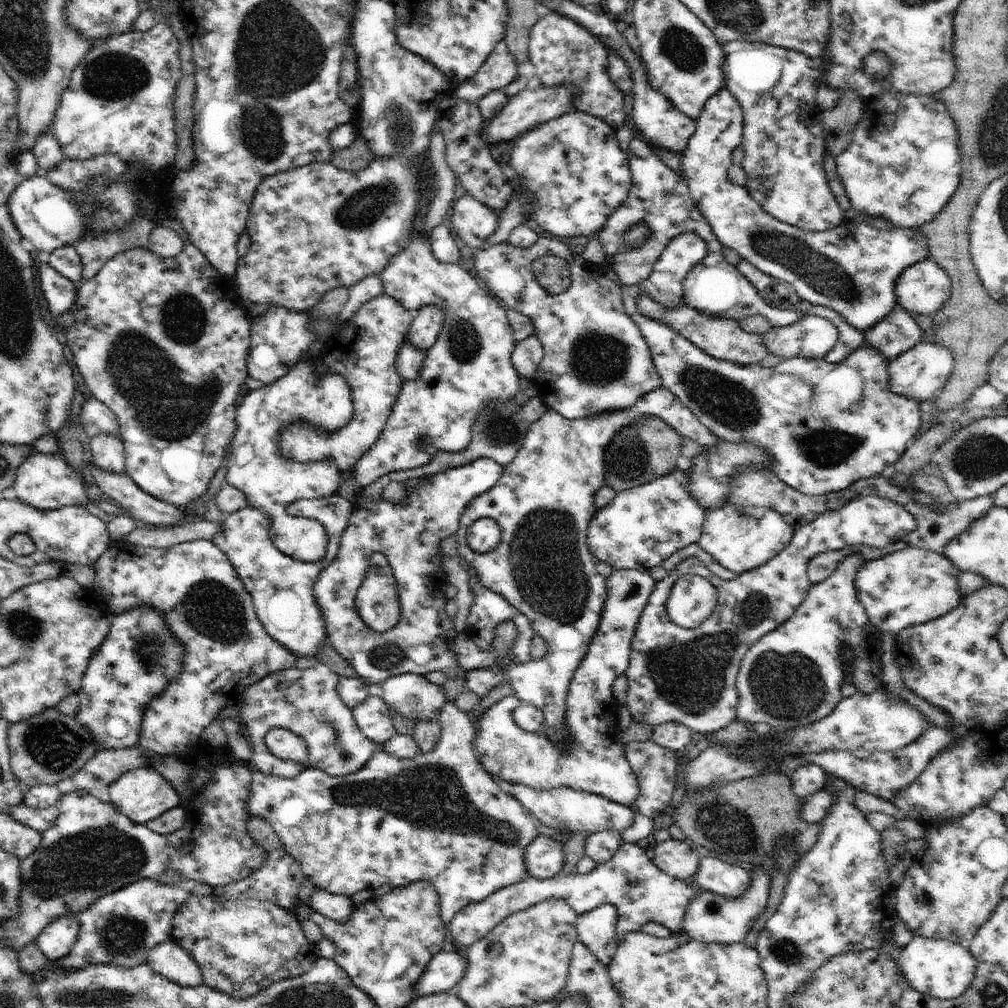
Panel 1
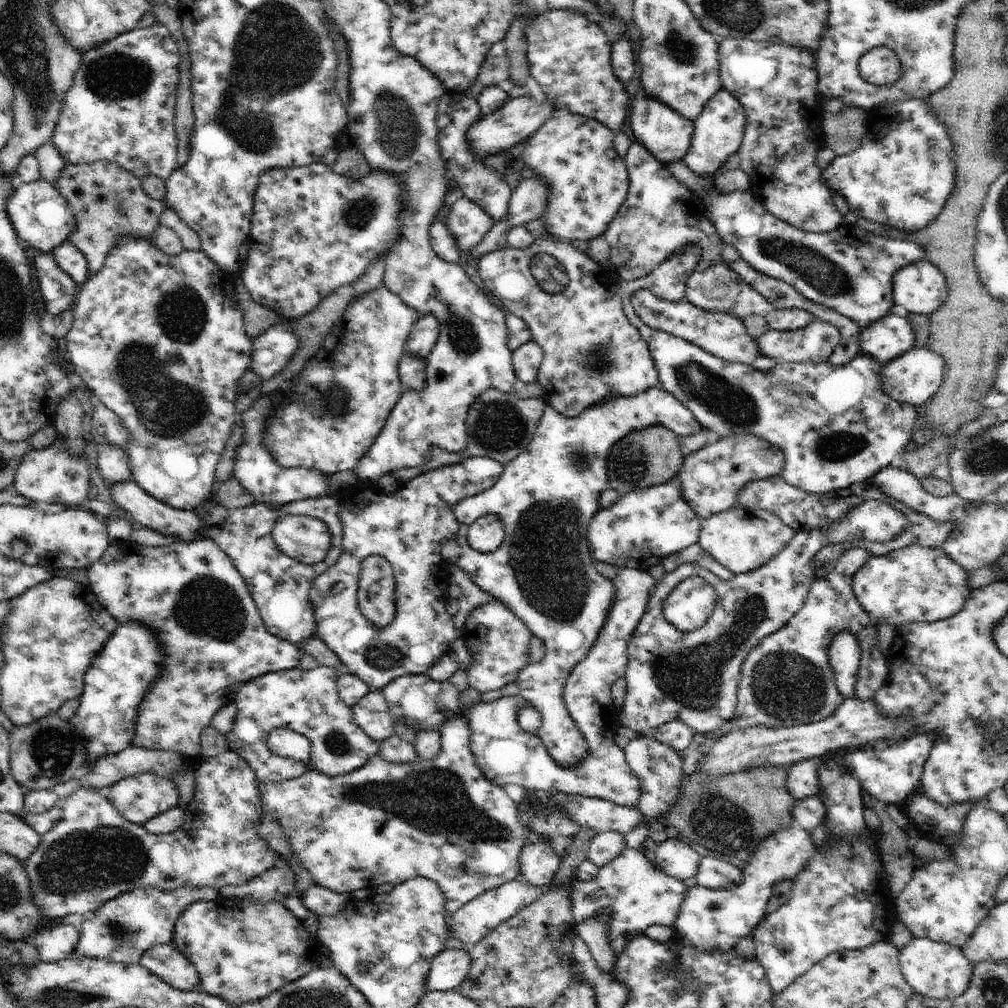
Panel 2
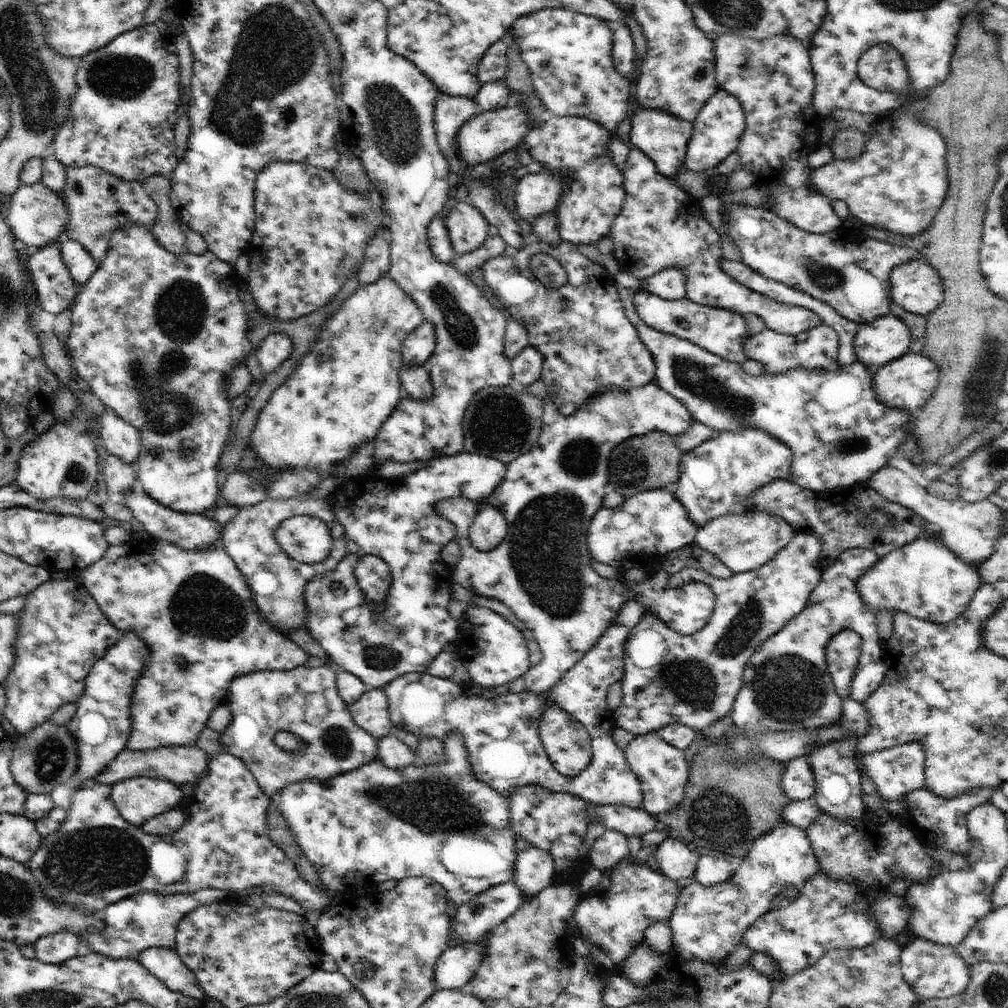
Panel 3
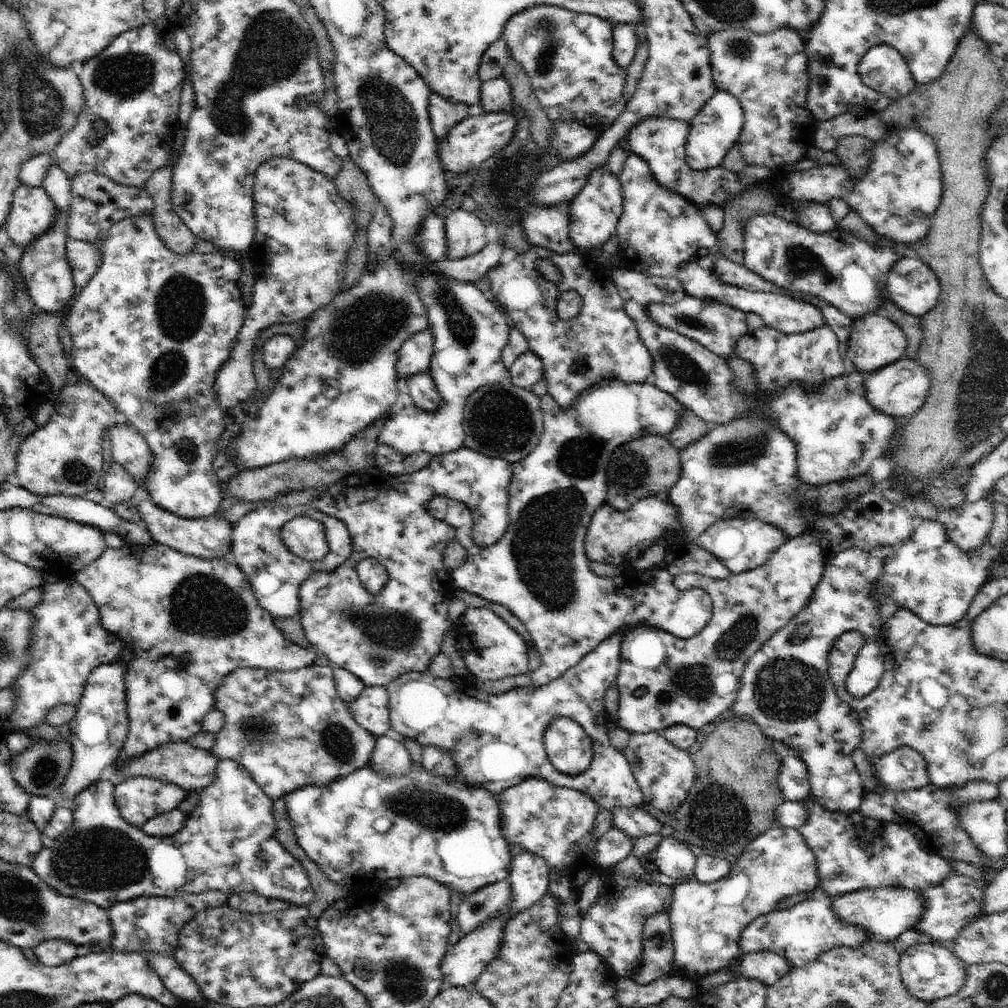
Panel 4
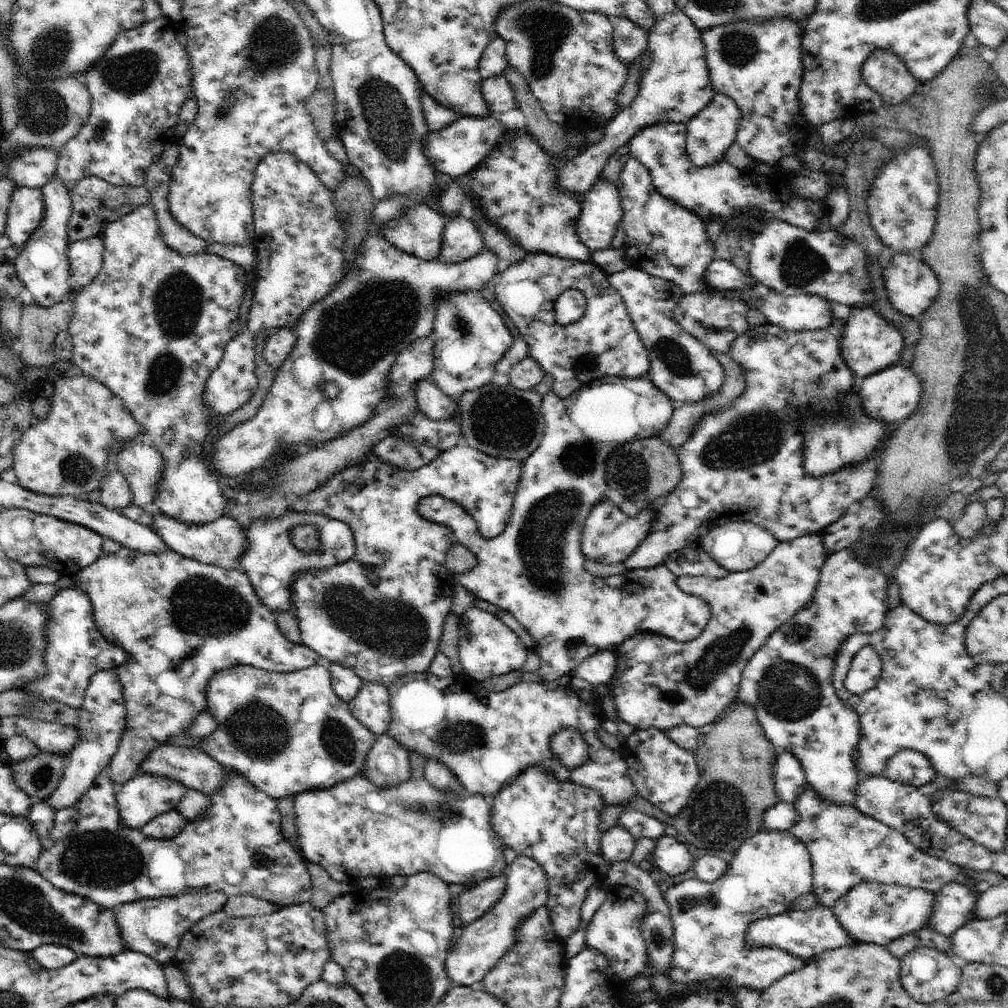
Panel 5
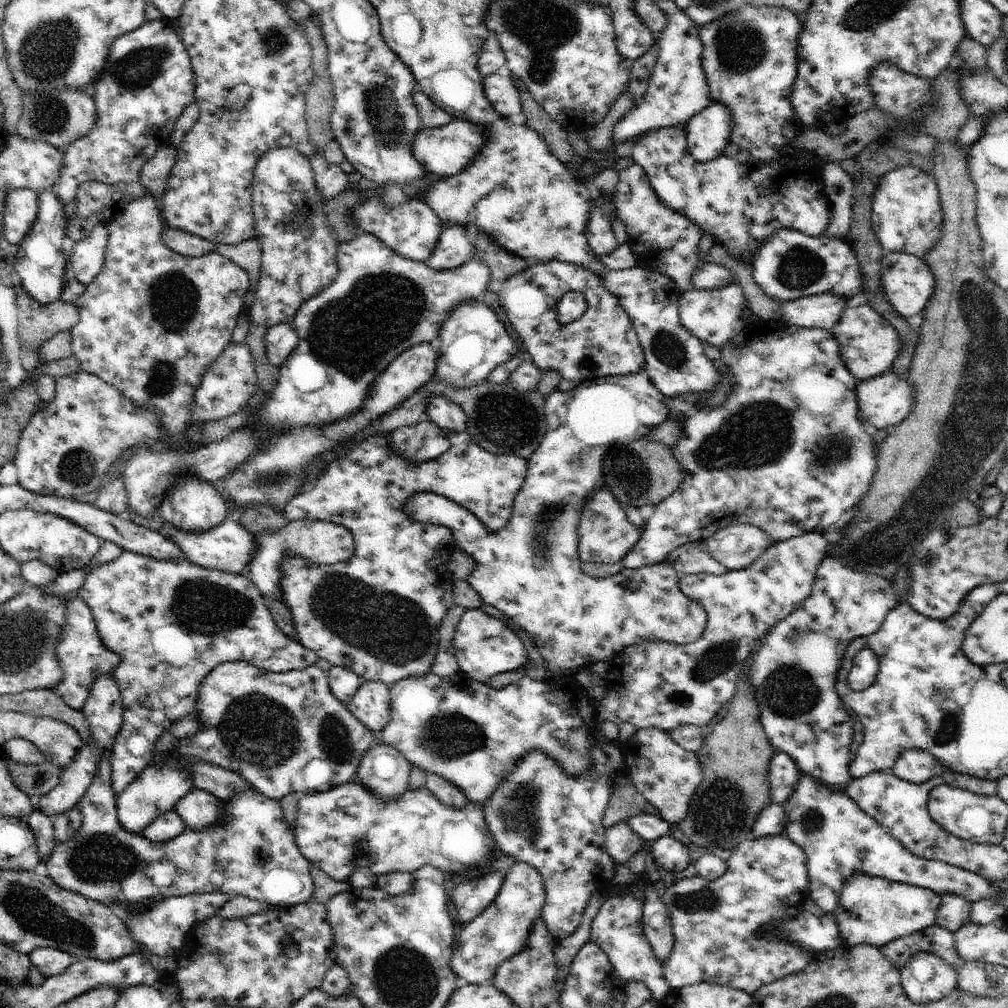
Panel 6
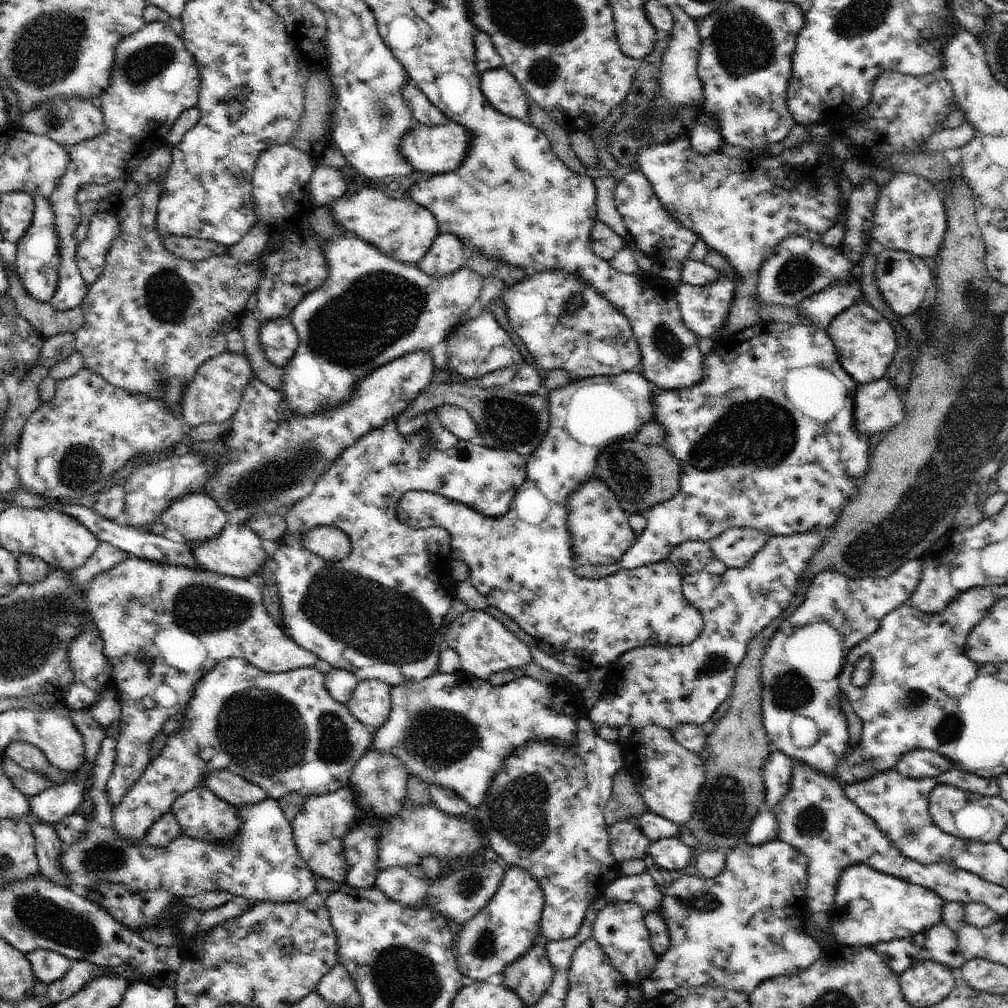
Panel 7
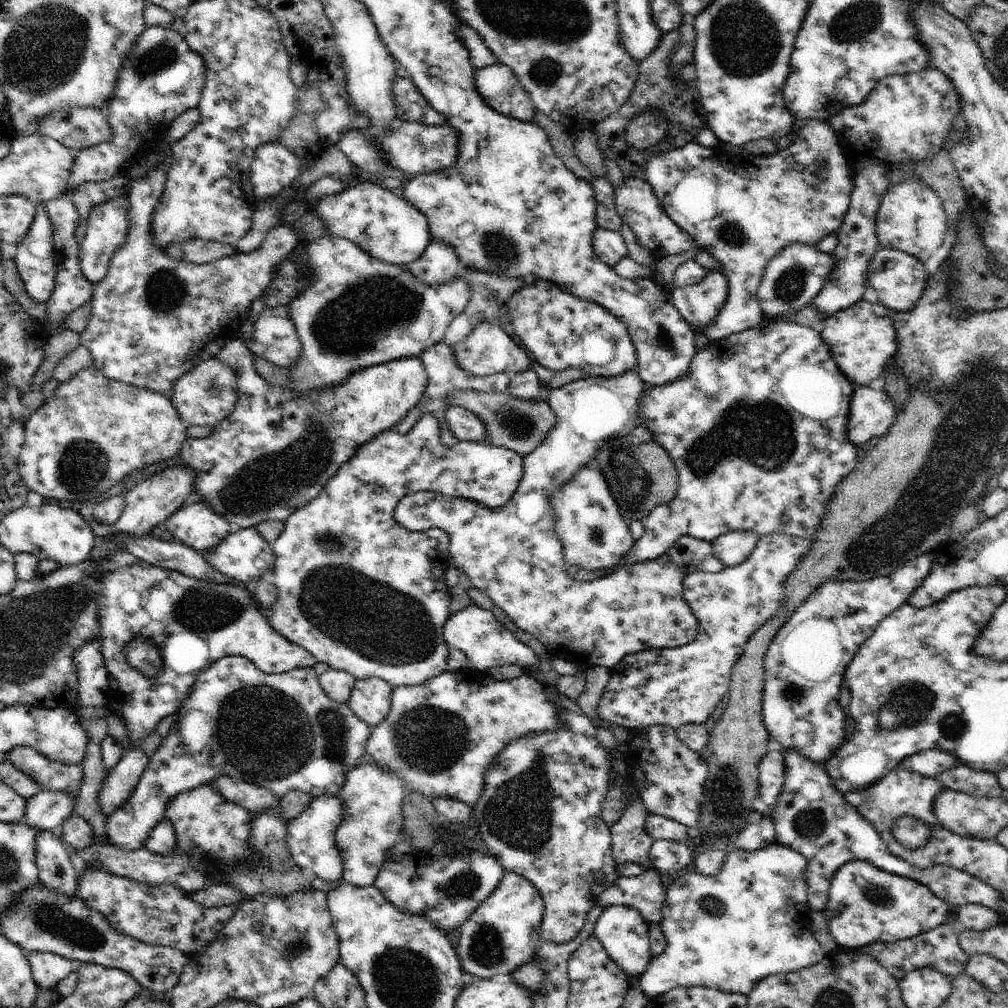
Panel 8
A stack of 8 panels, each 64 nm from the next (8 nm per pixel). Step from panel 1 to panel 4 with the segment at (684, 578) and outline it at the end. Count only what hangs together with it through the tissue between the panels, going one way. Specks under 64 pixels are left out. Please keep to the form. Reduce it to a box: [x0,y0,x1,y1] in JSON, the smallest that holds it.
[425,380,711,776]

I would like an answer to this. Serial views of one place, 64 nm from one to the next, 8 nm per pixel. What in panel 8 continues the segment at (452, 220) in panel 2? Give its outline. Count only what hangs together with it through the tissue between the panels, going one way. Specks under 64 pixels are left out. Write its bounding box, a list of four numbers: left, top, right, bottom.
[406,241,458,287]

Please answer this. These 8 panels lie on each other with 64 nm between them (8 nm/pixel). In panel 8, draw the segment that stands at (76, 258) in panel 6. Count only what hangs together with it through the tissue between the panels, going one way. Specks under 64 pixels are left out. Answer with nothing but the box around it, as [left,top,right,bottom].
[79,196,129,285]

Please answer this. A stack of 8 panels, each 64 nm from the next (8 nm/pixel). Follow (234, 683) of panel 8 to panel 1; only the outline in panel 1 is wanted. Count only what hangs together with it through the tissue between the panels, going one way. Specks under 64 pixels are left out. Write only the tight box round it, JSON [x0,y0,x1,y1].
[109,663,381,825]

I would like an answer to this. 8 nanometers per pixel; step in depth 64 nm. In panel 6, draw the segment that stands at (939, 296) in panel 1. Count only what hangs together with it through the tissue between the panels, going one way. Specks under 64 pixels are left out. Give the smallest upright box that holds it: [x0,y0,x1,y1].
[880,252,936,319]

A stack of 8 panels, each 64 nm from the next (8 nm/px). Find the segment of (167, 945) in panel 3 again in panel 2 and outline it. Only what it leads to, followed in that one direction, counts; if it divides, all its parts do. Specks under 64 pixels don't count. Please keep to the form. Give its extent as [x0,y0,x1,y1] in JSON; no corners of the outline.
[70,887,220,963]

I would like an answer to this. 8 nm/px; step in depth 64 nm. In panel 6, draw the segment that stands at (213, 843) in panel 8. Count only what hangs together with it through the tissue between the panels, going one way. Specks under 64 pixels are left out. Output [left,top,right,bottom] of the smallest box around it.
[176,788,222,830]

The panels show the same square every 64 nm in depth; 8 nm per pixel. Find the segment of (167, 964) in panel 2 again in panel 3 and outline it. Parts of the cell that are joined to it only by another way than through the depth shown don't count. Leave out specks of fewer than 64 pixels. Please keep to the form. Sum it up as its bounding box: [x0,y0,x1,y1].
[139,947,206,1001]

